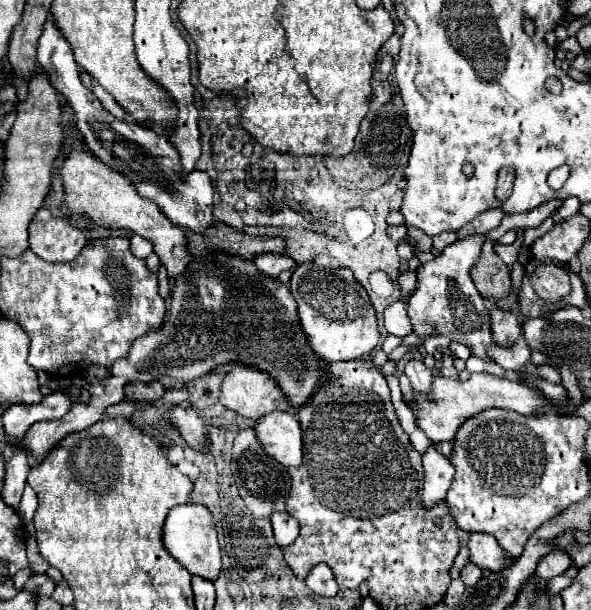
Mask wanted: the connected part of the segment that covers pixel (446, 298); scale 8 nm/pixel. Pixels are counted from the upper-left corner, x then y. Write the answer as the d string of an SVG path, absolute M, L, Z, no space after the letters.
M468 236L462 238L450 246L444 248L444 252L440 256L436 256L432 262L428 264L420 264L418 268L418 286L412 292L412 298L408 302L408 316L410 322L414 326L414 334L418 336L434 336L434 334L458 334L458 340L464 340L464 344L472 350L474 356L480 356L484 360L490 360L486 356L486 346L492 342L492 334L490 334L490 314L486 308L484 298L478 294L472 278L470 278L470 268L474 266L474 262L478 260L480 248L482 248L484 236Z

